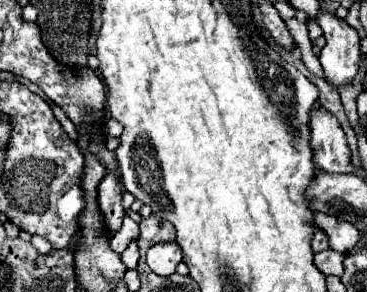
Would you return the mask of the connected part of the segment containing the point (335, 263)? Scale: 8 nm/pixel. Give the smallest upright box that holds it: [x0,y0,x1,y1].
[313,250,343,276]

